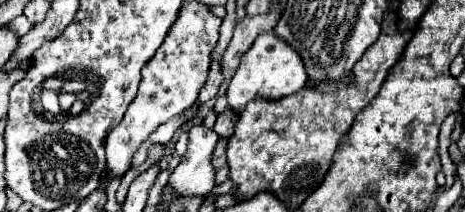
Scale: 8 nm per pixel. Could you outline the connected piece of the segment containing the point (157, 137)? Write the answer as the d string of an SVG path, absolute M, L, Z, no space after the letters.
M173 116L171 120L167 120L167 124L161 124L151 136L149 136L149 144L169 144L169 140L173 138L175 130L185 126L187 122L181 118L181 116Z

